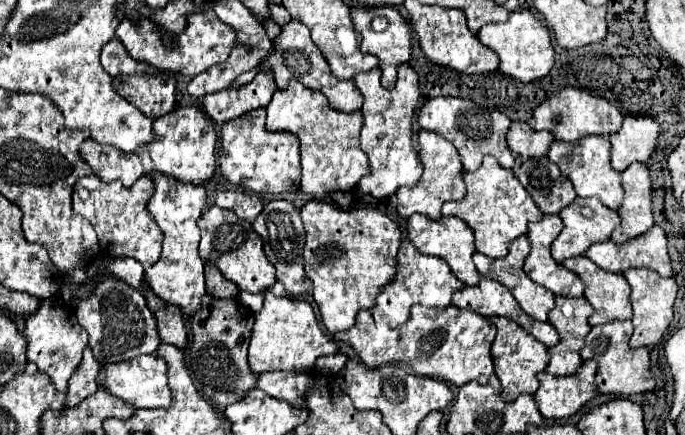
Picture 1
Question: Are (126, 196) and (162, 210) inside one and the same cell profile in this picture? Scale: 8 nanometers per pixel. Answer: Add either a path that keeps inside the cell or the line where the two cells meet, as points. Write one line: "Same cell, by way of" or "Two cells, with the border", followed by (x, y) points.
Two cells, with the border (153, 264), (160, 260), (164, 236), (147, 208), (155, 191), (155, 182), (153, 182), (151, 174)

